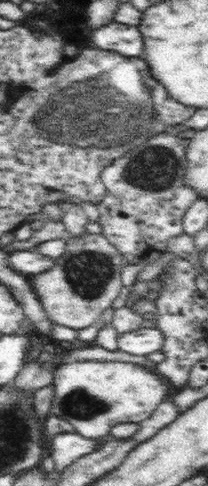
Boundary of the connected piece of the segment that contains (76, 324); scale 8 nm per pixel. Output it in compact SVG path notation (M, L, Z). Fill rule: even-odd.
M100 233L69 234L64 252L57 256L50 270L29 277L29 283L44 305L48 317L66 328L83 329L101 318L122 288L123 258L116 247Z

